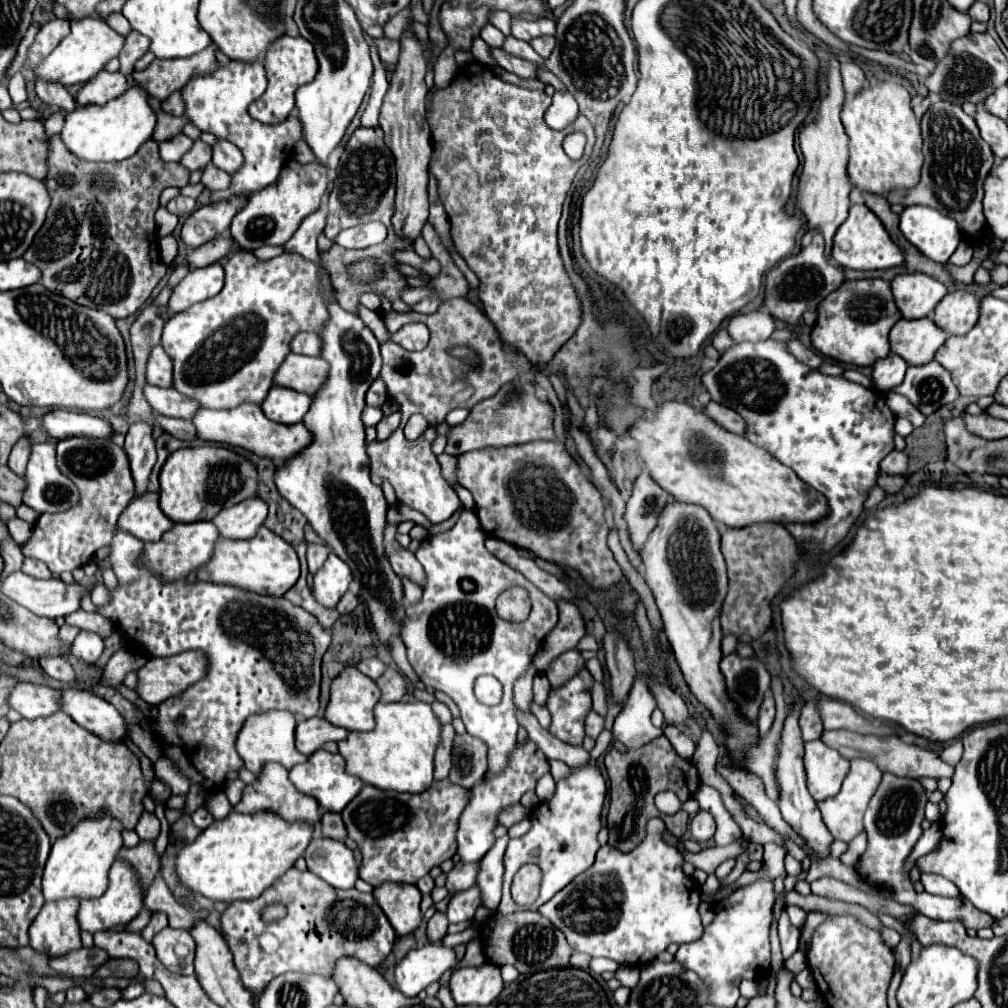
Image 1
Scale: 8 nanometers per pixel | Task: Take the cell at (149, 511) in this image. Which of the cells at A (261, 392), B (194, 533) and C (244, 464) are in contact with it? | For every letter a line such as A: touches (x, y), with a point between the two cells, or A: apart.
A: apart
B: touches (162, 535)
C: touches (162, 511)

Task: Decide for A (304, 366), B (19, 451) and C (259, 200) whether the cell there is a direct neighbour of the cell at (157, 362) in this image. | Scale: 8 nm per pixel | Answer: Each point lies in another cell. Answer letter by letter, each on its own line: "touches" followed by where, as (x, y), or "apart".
A: apart
B: apart
C: apart

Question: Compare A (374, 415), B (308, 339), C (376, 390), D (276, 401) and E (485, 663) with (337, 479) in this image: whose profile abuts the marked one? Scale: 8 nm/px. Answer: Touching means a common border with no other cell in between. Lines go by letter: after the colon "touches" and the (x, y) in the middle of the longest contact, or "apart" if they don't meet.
A: touches (361, 416)
B: touches (320, 342)
C: touches (368, 389)
D: touches (308, 409)
E: touches (401, 620)

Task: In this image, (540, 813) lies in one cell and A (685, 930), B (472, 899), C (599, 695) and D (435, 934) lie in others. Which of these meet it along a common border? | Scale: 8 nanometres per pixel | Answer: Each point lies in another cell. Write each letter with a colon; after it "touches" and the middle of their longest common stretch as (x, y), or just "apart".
A: touches (571, 880)
B: apart
C: apart
D: apart

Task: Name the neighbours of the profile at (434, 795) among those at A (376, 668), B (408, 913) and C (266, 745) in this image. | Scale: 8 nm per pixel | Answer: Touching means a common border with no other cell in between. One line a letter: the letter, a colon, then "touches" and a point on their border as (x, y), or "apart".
A: apart
B: touches (395, 882)
C: apart

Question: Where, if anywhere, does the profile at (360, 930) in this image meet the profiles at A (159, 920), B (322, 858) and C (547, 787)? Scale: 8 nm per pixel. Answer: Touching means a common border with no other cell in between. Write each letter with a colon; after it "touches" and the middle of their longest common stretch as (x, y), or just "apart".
A: apart
B: touches (327, 882)
C: apart

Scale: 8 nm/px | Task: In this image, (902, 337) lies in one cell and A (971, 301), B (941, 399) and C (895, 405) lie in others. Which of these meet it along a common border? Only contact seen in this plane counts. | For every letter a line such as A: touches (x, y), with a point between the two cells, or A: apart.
A: touches (939, 326)
B: touches (921, 364)
C: apart

